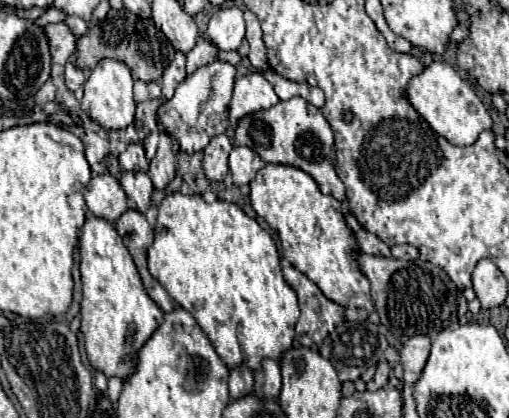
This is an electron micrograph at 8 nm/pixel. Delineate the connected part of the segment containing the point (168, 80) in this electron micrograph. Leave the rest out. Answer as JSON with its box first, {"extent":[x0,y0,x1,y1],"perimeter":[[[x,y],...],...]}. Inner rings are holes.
{"extent":[162,53,186,99],"perimeter":[[[176,53],[174,61],[168,65],[168,69],[162,75],[162,95],[164,99],[174,97],[176,87],[186,79],[186,57],[184,53]]]}

